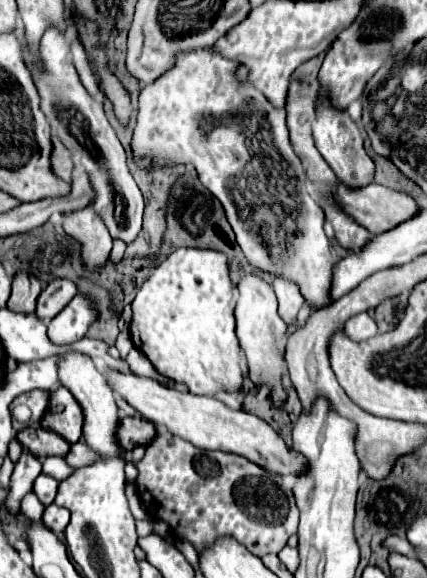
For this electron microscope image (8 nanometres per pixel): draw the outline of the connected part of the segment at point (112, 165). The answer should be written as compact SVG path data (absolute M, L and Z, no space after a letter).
M47 30L41 38L41 62L49 74L37 74L33 66L29 66L29 50L25 50L25 38L21 38L23 46L23 62L33 76L33 82L39 90L39 106L47 116L51 132L73 152L75 162L81 162L85 172L91 176L95 188L95 206L97 214L105 222L113 240L123 240L131 244L139 230L141 230L141 216L143 216L143 196L129 172L127 152L121 146L115 130L111 128L105 112L103 102L95 100L81 84L79 74L71 62L69 54L69 38L65 38L59 30Z

